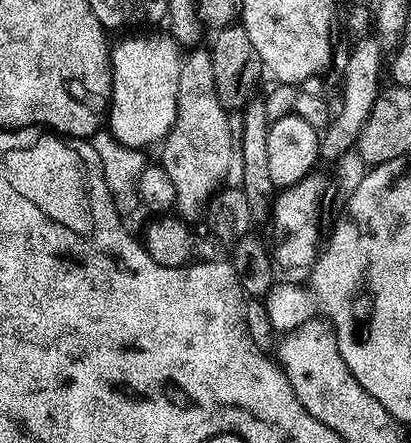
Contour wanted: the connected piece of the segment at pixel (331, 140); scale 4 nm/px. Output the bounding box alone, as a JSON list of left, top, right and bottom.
[319,37,382,163]

